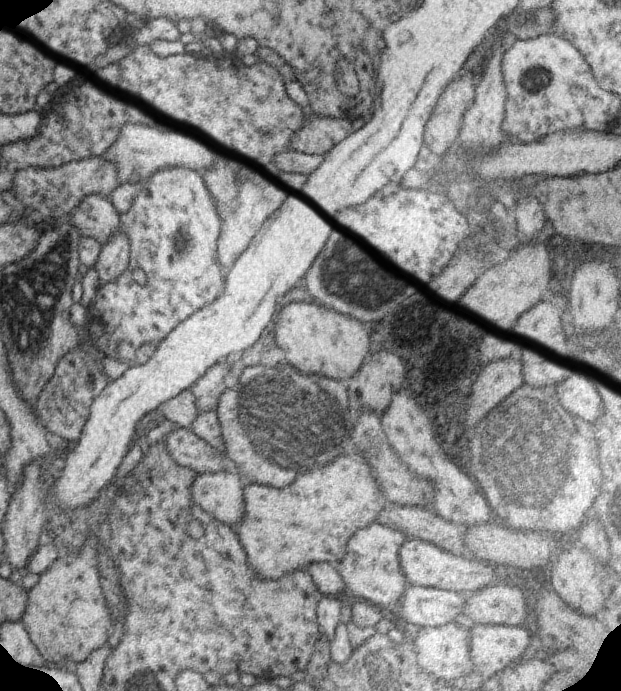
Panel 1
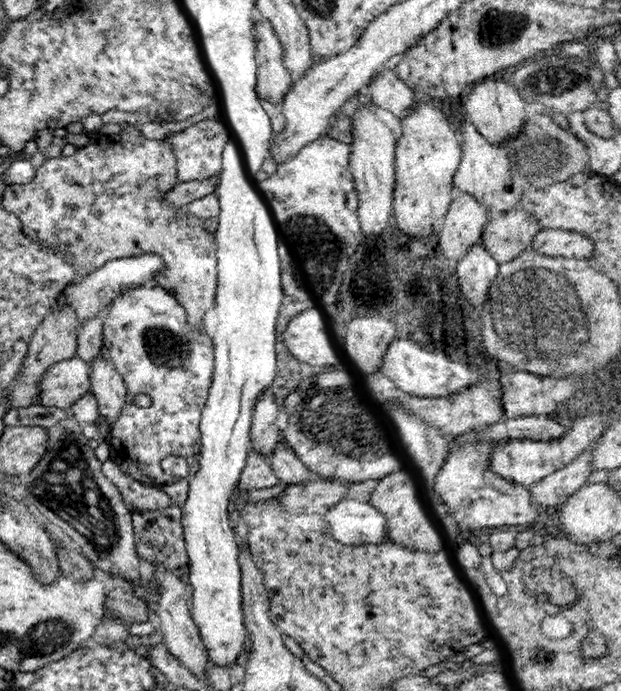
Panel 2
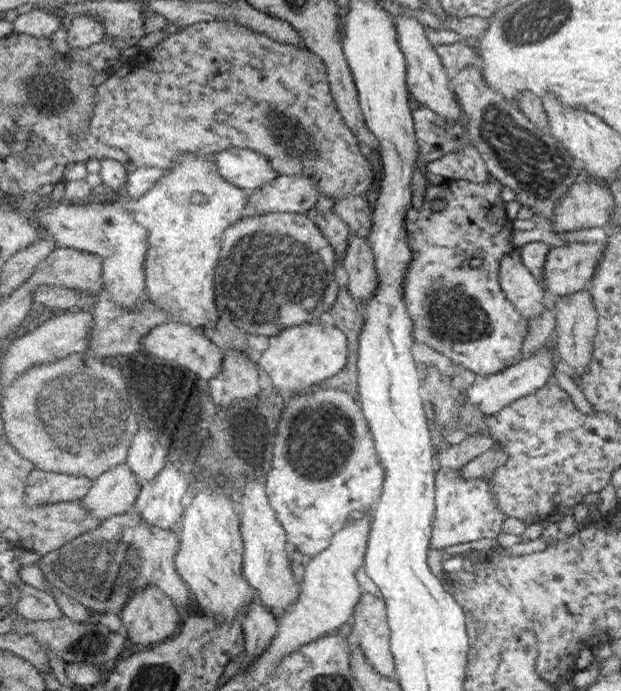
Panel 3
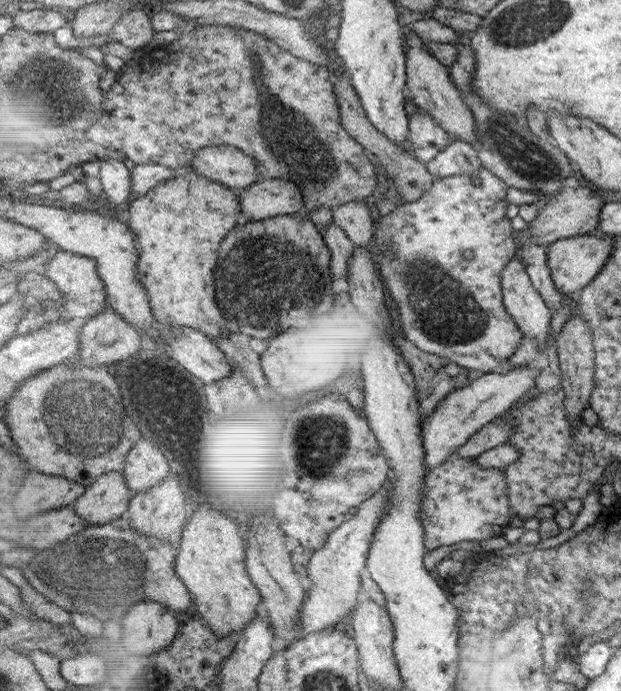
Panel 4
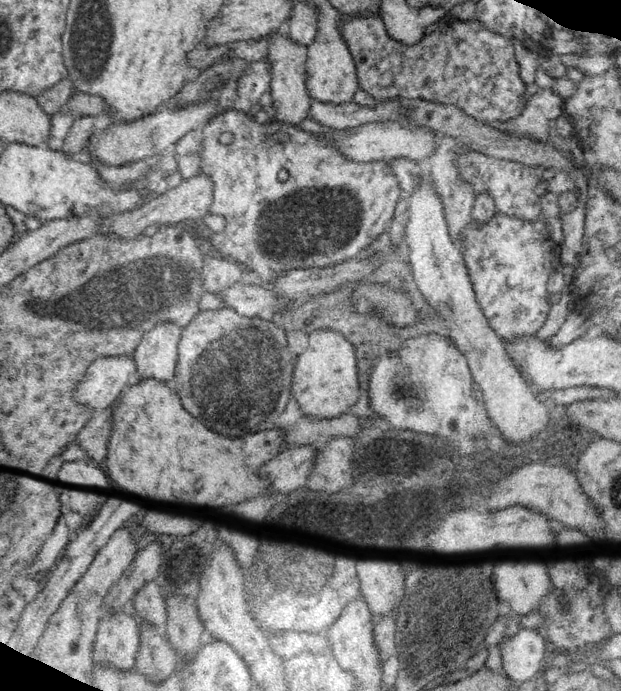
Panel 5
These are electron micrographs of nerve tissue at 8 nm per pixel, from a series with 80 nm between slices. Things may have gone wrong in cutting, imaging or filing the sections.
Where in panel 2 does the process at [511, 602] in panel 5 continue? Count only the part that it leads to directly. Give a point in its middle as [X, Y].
[493, 107]

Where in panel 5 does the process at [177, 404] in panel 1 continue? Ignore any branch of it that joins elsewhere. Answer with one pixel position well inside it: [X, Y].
[219, 272]

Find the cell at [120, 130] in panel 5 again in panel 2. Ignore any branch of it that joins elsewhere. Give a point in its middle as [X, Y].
[181, 638]

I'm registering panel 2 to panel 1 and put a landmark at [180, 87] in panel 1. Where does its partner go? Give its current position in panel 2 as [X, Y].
[65, 188]

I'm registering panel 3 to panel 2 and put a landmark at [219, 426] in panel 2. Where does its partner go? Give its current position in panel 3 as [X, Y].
[398, 250]

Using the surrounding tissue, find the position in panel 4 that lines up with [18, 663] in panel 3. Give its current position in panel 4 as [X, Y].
[18, 663]

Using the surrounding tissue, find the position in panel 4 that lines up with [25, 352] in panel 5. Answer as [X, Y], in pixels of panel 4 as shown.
[211, 79]

